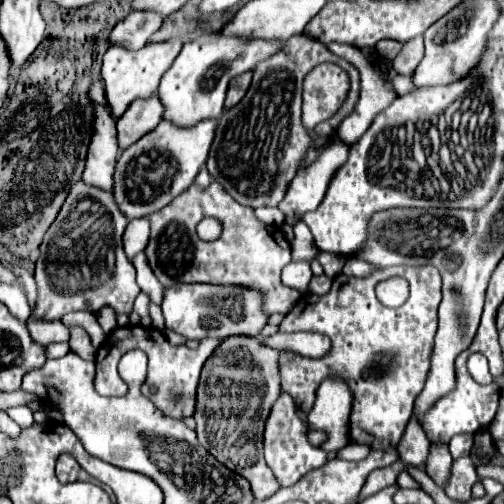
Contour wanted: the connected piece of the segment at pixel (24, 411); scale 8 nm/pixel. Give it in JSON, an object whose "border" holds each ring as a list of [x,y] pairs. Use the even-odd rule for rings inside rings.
{"border":[[[16,406],[16,408],[10,408],[8,410],[8,416],[20,426],[20,428],[30,428],[34,422],[34,416],[32,416],[32,410],[26,408],[26,406]]]}

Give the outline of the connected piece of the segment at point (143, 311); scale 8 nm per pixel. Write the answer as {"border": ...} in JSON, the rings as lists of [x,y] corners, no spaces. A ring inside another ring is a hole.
{"border":[[[140,292],[140,294],[138,294],[138,298],[136,298],[136,302],[134,302],[134,310],[142,316],[142,326],[150,326],[148,304],[150,304],[150,298],[148,298],[144,292]]]}

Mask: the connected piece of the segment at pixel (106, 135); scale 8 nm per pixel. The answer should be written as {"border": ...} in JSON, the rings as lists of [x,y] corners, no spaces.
{"border":[[[96,104],[96,136],[88,148],[88,160],[82,180],[104,192],[114,190],[114,170],[120,156],[116,122],[104,106]]]}

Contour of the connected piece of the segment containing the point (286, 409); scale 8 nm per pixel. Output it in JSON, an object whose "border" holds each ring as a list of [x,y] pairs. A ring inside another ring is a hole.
{"border":[[[280,396],[276,404],[270,410],[270,416],[266,420],[266,430],[264,430],[264,456],[276,478],[280,478],[282,486],[292,486],[300,476],[306,472],[320,468],[328,460],[328,452],[320,446],[312,446],[308,440],[310,424],[298,416],[298,406],[294,404],[292,396]]]}

